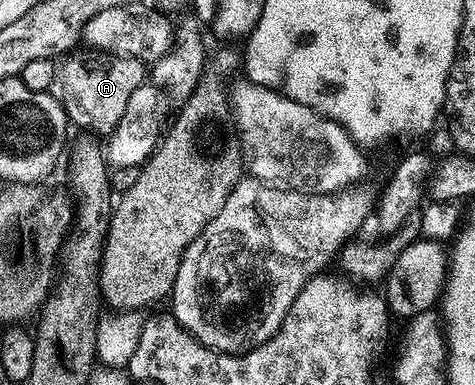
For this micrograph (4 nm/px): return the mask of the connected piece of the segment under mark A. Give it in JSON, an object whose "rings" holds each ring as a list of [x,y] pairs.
{"rings":[[[110,51],[81,52],[70,52],[60,62],[59,85],[65,88],[66,98],[64,97],[64,100],[68,102],[68,112],[76,120],[78,117],[83,124],[98,129],[98,131],[93,130],[98,134],[108,135],[119,123],[119,119],[123,117],[123,110],[127,107],[127,102],[131,99],[135,87],[146,84],[147,65],[146,62],[140,61],[138,57]]]}

